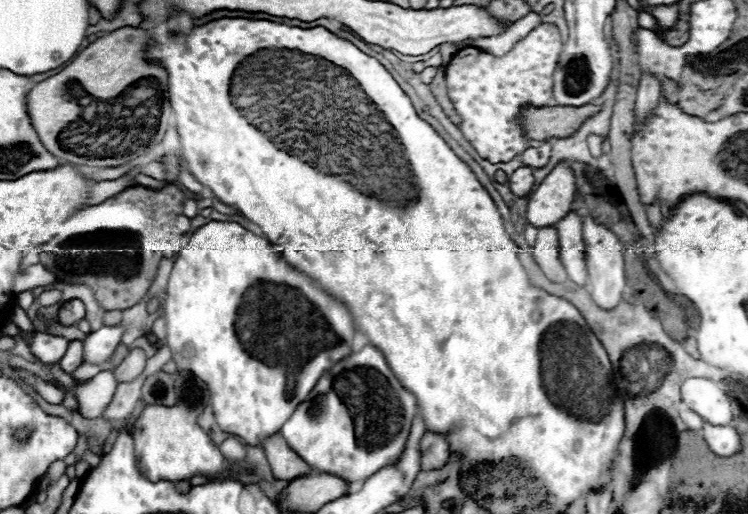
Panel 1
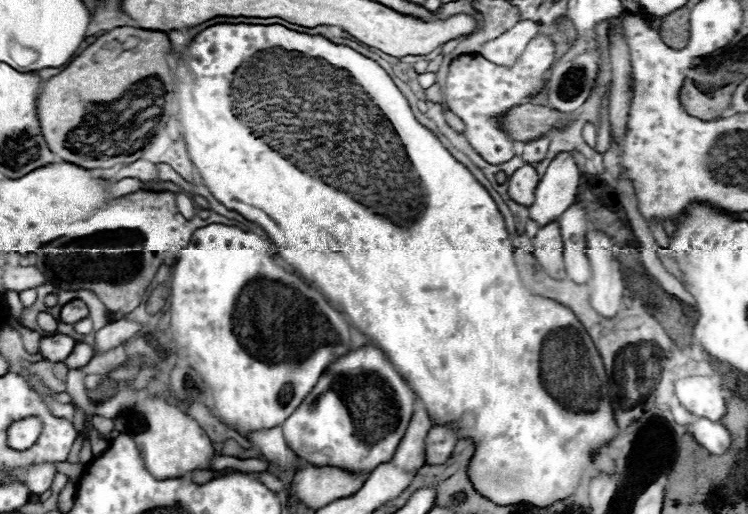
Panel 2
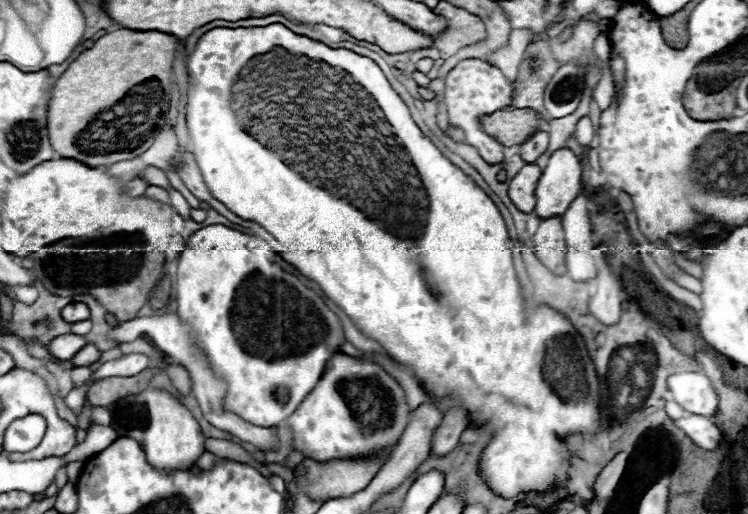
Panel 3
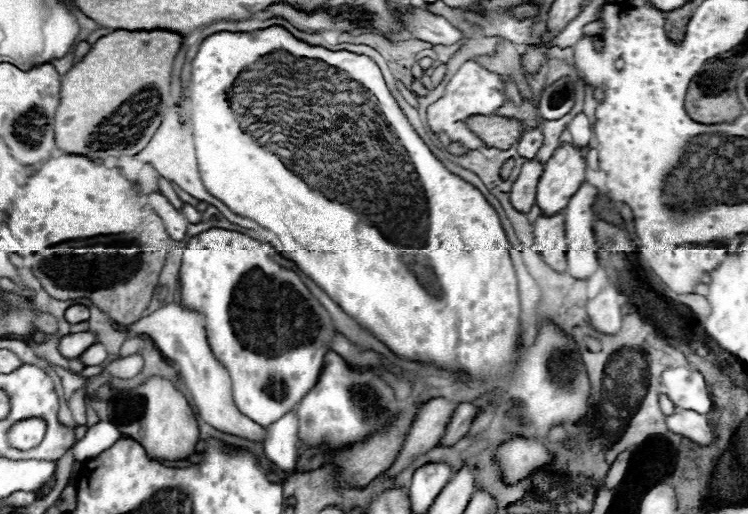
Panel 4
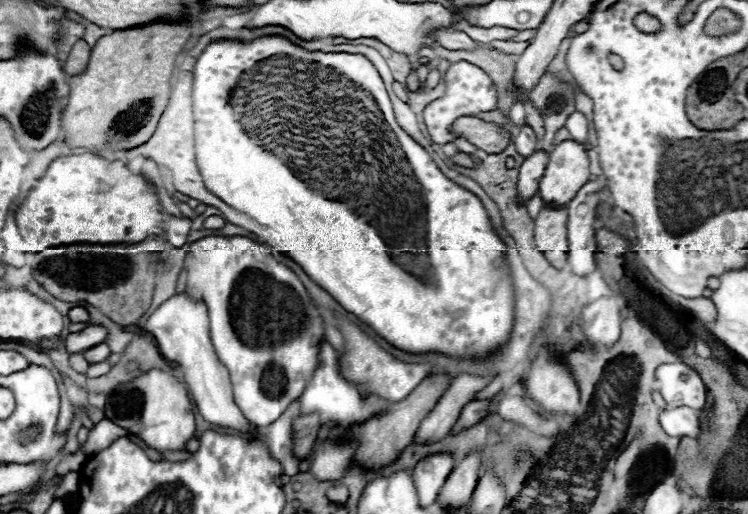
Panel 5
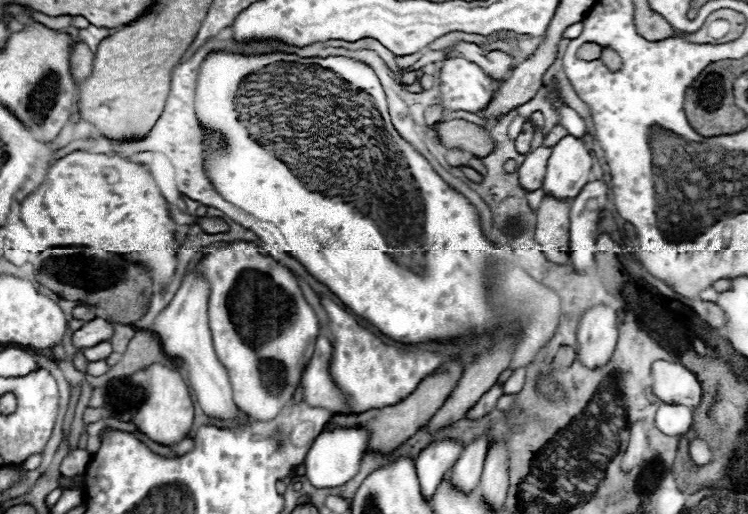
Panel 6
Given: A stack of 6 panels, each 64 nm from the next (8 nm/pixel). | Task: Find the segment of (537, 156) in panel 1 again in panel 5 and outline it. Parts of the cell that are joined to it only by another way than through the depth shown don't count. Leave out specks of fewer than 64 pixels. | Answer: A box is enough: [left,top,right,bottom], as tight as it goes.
[514,126,538,156]

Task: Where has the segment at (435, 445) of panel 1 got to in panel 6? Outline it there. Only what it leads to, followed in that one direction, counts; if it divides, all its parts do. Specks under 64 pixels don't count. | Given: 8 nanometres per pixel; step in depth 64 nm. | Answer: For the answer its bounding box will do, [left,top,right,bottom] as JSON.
[466,386,500,420]

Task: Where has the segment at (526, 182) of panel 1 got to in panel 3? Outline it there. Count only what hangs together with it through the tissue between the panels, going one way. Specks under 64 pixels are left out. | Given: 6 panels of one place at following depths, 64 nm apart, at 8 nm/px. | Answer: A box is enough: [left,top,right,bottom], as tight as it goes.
[510,164,542,212]

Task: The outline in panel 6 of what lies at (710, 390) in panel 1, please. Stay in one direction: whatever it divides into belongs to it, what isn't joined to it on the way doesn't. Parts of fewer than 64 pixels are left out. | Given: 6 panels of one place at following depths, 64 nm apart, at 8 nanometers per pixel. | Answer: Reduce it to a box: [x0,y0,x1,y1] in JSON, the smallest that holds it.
[652,362,702,408]

